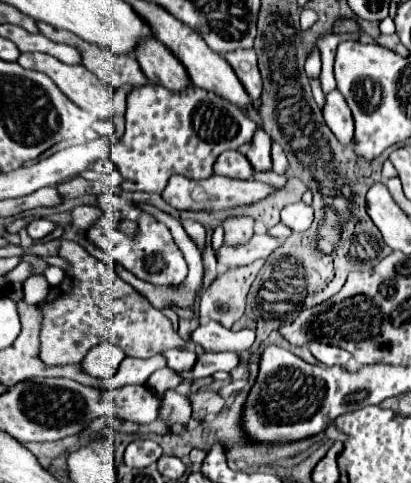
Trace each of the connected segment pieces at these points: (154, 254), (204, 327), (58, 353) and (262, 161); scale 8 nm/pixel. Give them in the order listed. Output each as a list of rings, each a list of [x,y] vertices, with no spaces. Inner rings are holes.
[[[128,205],[128,215],[120,215],[120,217],[100,217],[88,231],[88,239],[100,247],[102,251],[106,251],[110,257],[114,257],[122,267],[126,267],[130,273],[134,273],[138,279],[148,281],[152,285],[178,285],[180,281],[186,279],[188,275],[188,267],[184,261],[182,251],[178,249],[178,245],[174,243],[170,231],[166,225],[162,225],[160,221],[156,221],[150,213],[142,211],[142,209],[134,209],[132,205]],[[120,219],[132,219],[138,223],[138,235],[134,239],[126,237],[124,233],[120,233],[116,229],[116,223]]]
[[[216,321],[202,323],[198,329],[190,333],[192,343],[200,345],[204,351],[246,351],[254,343],[254,331],[244,329],[234,333],[232,329],[226,329],[224,325]]]
[[[64,239],[60,243],[58,255],[68,263],[68,269],[64,271],[66,277],[56,287],[58,297],[50,297],[50,293],[48,293],[48,297],[44,301],[40,301],[40,313],[42,313],[40,359],[46,365],[76,365],[86,357],[86,353],[94,345],[98,345],[102,341],[118,345],[126,353],[126,357],[138,357],[138,359],[150,359],[152,355],[158,355],[166,349],[190,349],[190,345],[172,329],[172,323],[168,321],[168,317],[162,311],[154,309],[148,303],[148,299],[142,297],[132,285],[122,281],[114,273],[112,267],[94,259],[78,243],[74,243],[70,239]]]
[[[258,127],[252,141],[248,145],[242,145],[238,151],[248,157],[254,171],[270,171],[272,169],[270,145],[272,145],[272,139],[268,137],[268,133],[264,133],[264,129]]]

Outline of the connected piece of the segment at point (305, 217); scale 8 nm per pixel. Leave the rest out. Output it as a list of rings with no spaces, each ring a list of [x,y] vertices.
[[[294,203],[282,209],[282,223],[292,231],[306,231],[314,221],[314,209],[306,203]]]

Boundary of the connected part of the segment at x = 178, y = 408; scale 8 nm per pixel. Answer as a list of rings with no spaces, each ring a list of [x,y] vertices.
[[[170,389],[162,395],[162,403],[164,403],[164,407],[162,407],[160,415],[170,427],[174,427],[174,425],[186,427],[188,425],[188,421],[190,421],[190,403],[188,403],[186,395]]]

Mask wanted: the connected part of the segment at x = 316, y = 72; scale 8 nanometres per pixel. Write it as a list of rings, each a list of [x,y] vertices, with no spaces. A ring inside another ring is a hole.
[[[312,53],[308,59],[306,59],[306,73],[310,79],[318,79],[320,77],[320,69],[322,69],[322,61],[320,61],[320,53]]]

